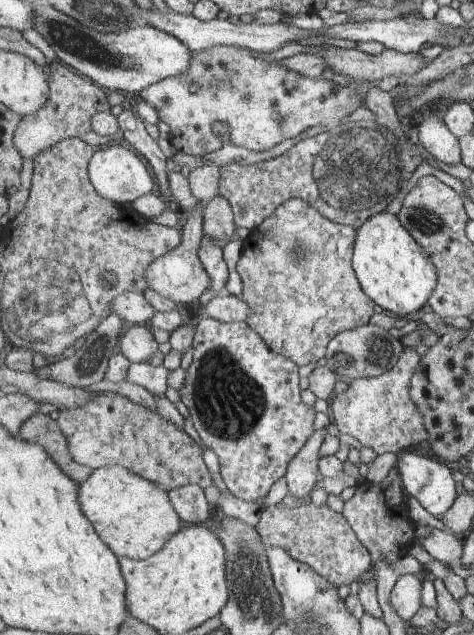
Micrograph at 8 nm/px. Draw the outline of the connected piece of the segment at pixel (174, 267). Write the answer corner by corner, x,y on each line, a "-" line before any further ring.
199,200
196,210
188,215
187,221
181,228
182,244
172,252
164,254
162,258
154,260
150,268
146,270
146,280
150,282
150,288
158,290
162,296
166,296
172,302
177,302
181,307
192,302
199,302
200,296
204,296
213,285
213,279
210,278
209,271
206,270
199,255
202,240
206,236
203,229
205,207
205,202

